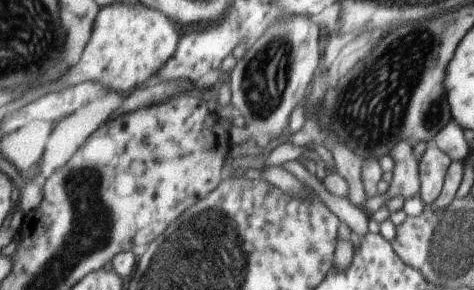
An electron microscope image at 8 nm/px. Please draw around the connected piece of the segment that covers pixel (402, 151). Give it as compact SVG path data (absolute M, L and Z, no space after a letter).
M398 141L388 153L393 159L393 179L383 198L386 202L393 197L410 199L420 196L419 162L414 155L414 144L410 141Z

